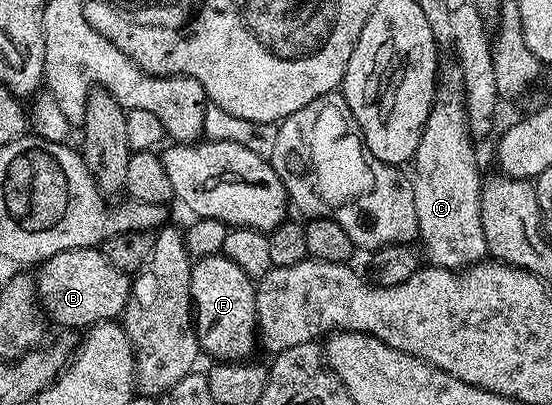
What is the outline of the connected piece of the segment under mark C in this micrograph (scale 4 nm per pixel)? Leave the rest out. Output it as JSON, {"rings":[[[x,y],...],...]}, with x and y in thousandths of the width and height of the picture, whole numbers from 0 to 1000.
{"rings":[[[830,158],[804,168],[788,252],[748,390],[748,511],[755,511],[757,593],[781,654],[837,669],[877,642],[886,617],[871,570],[871,444],[861,400],[853,319],[846,311],[846,237]]]}

